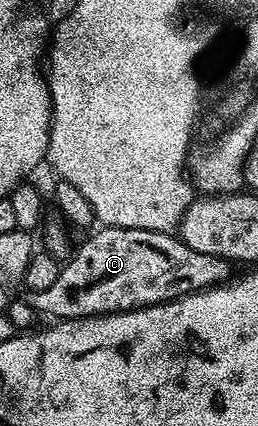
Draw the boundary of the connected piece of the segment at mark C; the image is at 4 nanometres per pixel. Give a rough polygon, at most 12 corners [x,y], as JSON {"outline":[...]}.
{"outline":[[89,233],[54,286],[61,321],[129,312],[233,275],[171,233]]}

